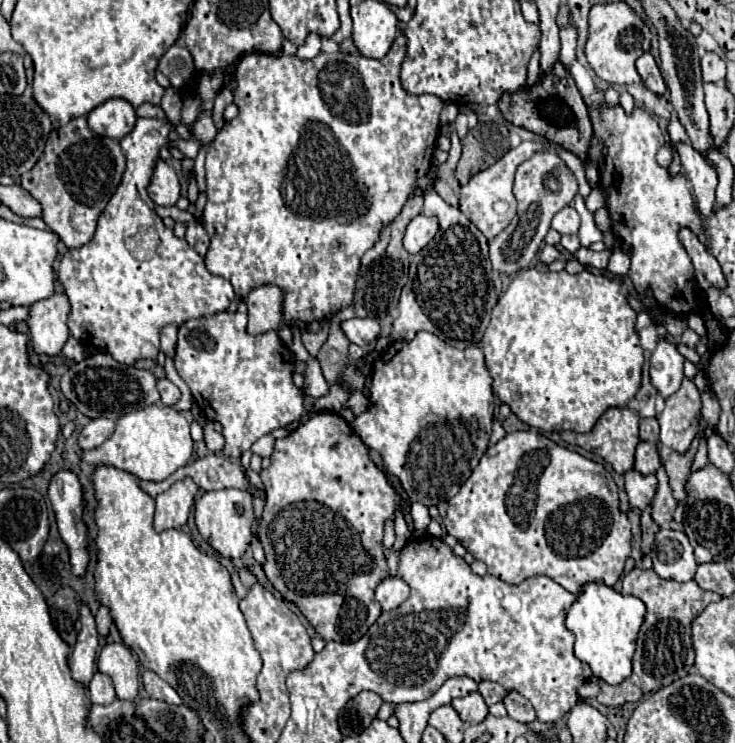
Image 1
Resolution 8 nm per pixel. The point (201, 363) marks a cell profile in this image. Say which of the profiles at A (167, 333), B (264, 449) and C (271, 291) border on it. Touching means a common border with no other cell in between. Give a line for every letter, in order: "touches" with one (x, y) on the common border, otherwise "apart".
A: touches (176, 341)
B: touches (258, 439)
C: touches (256, 333)

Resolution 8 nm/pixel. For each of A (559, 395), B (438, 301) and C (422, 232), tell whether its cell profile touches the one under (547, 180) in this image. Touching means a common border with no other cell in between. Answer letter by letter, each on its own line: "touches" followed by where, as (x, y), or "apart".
A: touches (521, 269)
B: touches (489, 259)
C: apart

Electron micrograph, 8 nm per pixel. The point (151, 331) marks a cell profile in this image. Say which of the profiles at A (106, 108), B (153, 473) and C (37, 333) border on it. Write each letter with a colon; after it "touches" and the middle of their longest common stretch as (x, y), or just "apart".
A: touches (131, 131)
B: apart
C: touches (69, 304)

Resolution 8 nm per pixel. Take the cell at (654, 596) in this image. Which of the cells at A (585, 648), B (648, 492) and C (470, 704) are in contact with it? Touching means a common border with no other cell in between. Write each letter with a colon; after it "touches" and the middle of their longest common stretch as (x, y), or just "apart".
A: touches (635, 643)
B: apart
C: apart

